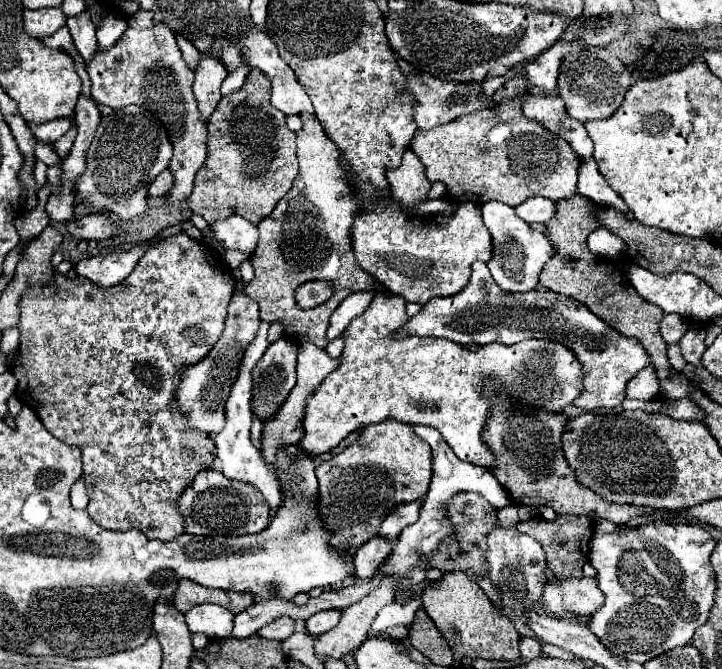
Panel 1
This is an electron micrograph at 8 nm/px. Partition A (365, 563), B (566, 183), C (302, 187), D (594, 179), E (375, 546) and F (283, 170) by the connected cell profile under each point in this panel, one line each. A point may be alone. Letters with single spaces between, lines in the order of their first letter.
A E
B
C
D
F

